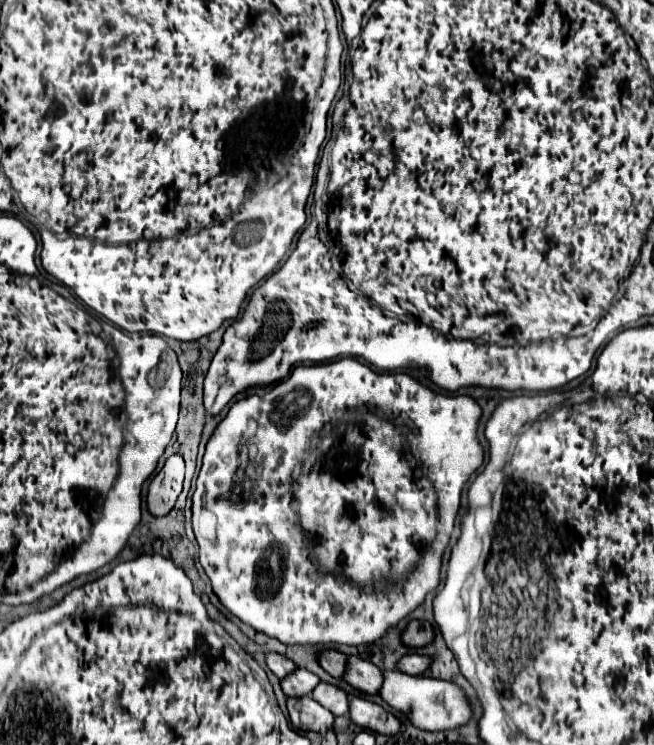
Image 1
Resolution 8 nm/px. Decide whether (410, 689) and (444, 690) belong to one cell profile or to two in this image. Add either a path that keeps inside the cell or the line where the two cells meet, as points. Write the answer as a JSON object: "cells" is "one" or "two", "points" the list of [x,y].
{"cells":"one","points":[[427,689]]}

